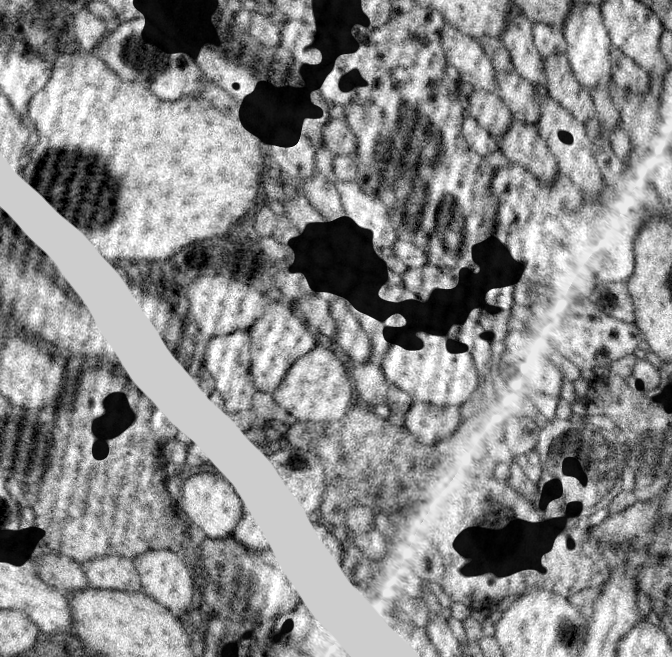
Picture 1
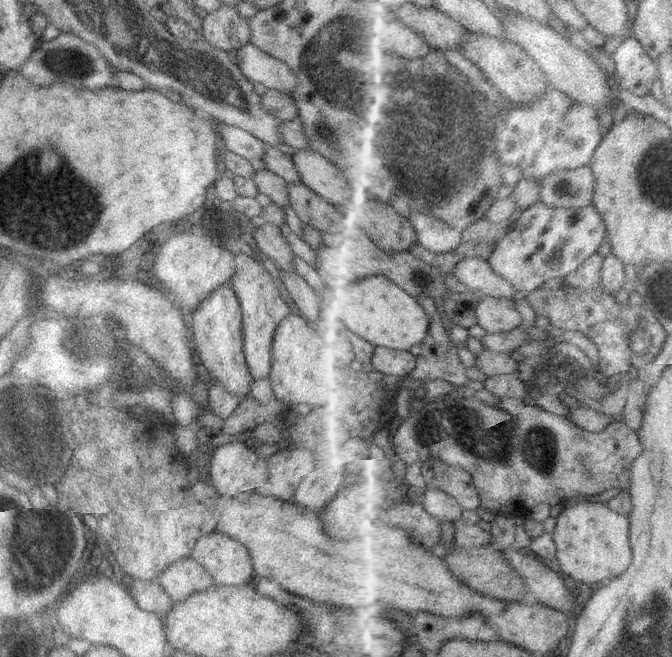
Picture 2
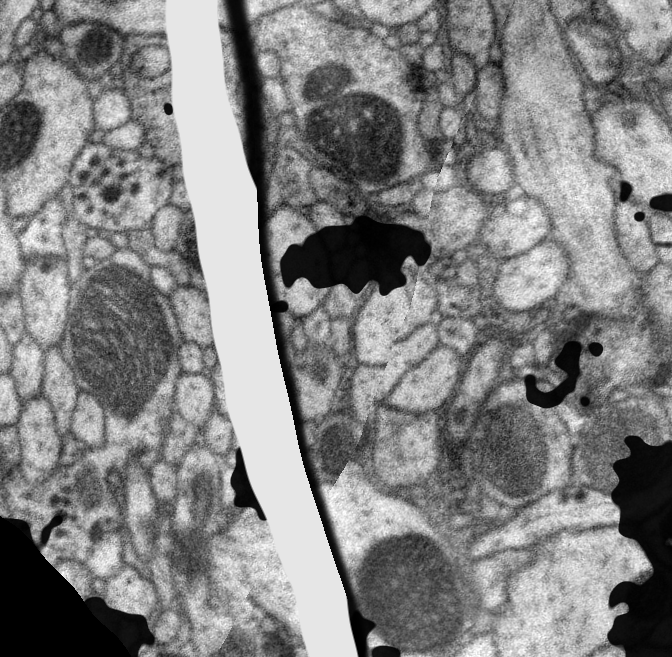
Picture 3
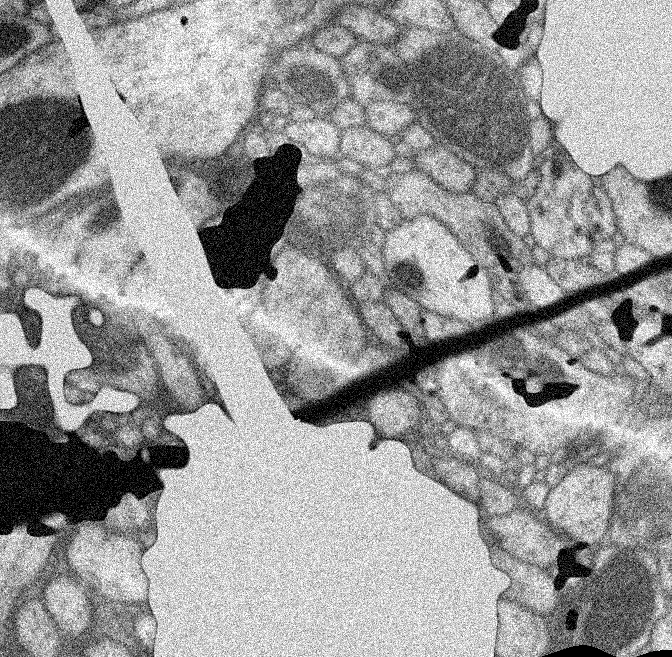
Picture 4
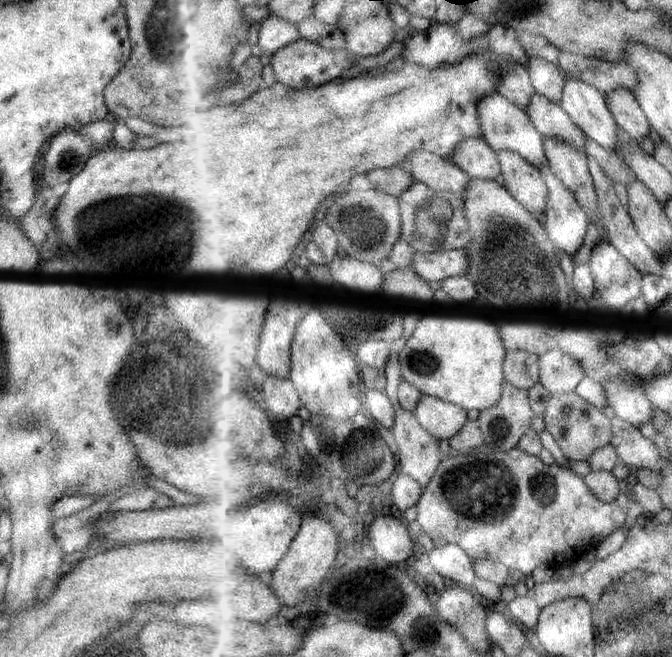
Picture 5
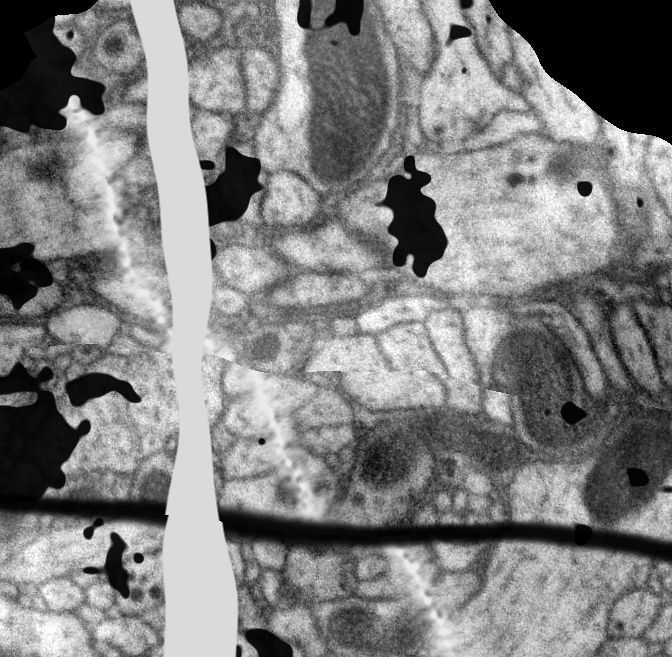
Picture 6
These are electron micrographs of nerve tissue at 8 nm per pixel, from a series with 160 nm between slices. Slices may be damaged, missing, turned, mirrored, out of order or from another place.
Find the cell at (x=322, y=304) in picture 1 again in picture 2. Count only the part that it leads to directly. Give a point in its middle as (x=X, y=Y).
(x=304, y=296)

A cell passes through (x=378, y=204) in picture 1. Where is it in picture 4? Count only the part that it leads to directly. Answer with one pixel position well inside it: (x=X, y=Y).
(x=386, y=118)

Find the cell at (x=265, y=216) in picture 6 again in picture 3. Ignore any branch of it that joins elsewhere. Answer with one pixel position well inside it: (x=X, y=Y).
(x=528, y=278)

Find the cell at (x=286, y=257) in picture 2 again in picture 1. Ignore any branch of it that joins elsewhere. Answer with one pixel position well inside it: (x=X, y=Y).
(x=298, y=284)

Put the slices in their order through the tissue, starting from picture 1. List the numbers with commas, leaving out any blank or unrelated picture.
1, 2, 3, 4, 5, 6

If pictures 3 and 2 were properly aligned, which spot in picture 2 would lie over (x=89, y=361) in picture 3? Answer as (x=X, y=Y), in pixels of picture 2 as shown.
(x=449, y=86)

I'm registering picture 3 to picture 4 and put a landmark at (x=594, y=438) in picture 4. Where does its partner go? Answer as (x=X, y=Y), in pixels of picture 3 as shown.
(x=351, y=27)

